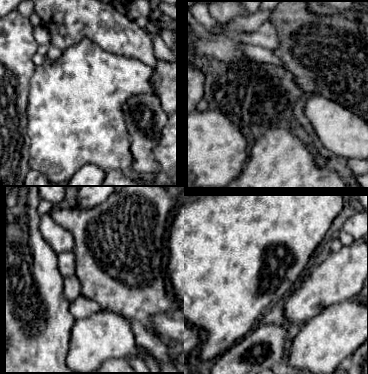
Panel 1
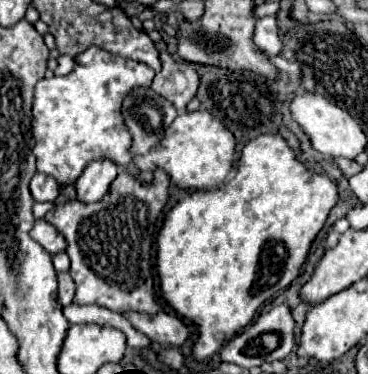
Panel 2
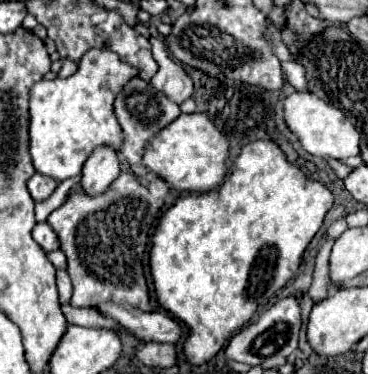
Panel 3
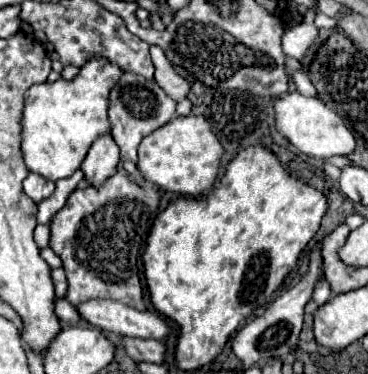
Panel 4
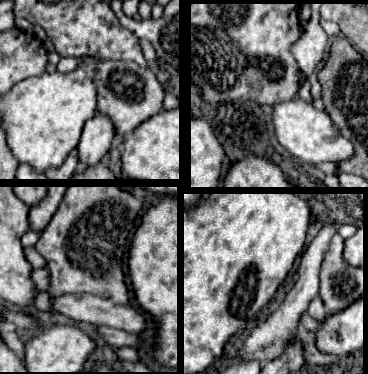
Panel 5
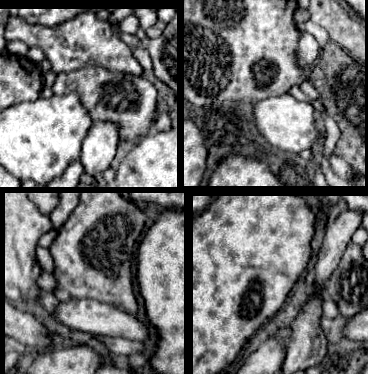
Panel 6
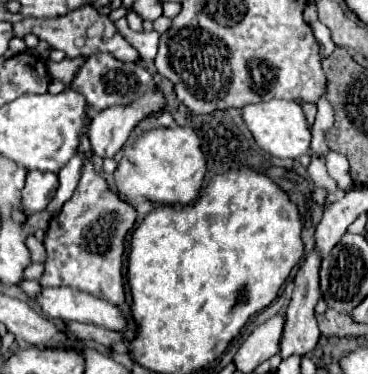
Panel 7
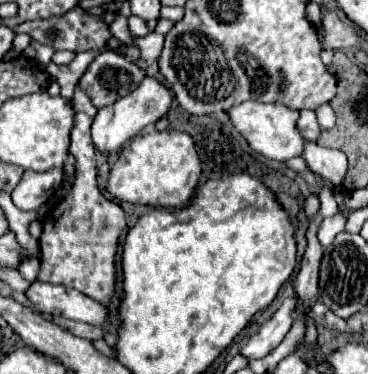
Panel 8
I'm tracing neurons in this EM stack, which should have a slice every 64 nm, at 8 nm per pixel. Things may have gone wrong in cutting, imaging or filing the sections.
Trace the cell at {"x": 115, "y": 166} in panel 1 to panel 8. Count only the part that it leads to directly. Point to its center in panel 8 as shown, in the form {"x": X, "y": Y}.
{"x": 33, "y": 132}

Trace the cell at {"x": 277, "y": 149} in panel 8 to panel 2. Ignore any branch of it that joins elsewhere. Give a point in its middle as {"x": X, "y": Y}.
{"x": 331, "y": 130}

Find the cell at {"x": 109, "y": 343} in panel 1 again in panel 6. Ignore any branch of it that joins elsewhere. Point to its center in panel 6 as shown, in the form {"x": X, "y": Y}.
{"x": 70, "y": 373}

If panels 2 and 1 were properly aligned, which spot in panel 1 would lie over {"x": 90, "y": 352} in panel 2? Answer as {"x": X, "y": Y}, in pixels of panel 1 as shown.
{"x": 96, "y": 350}

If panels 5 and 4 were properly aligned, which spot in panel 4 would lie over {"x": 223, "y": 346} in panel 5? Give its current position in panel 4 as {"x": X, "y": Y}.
{"x": 228, "y": 338}

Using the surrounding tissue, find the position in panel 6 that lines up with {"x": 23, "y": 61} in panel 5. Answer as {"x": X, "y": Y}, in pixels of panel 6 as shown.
{"x": 17, "y": 80}

